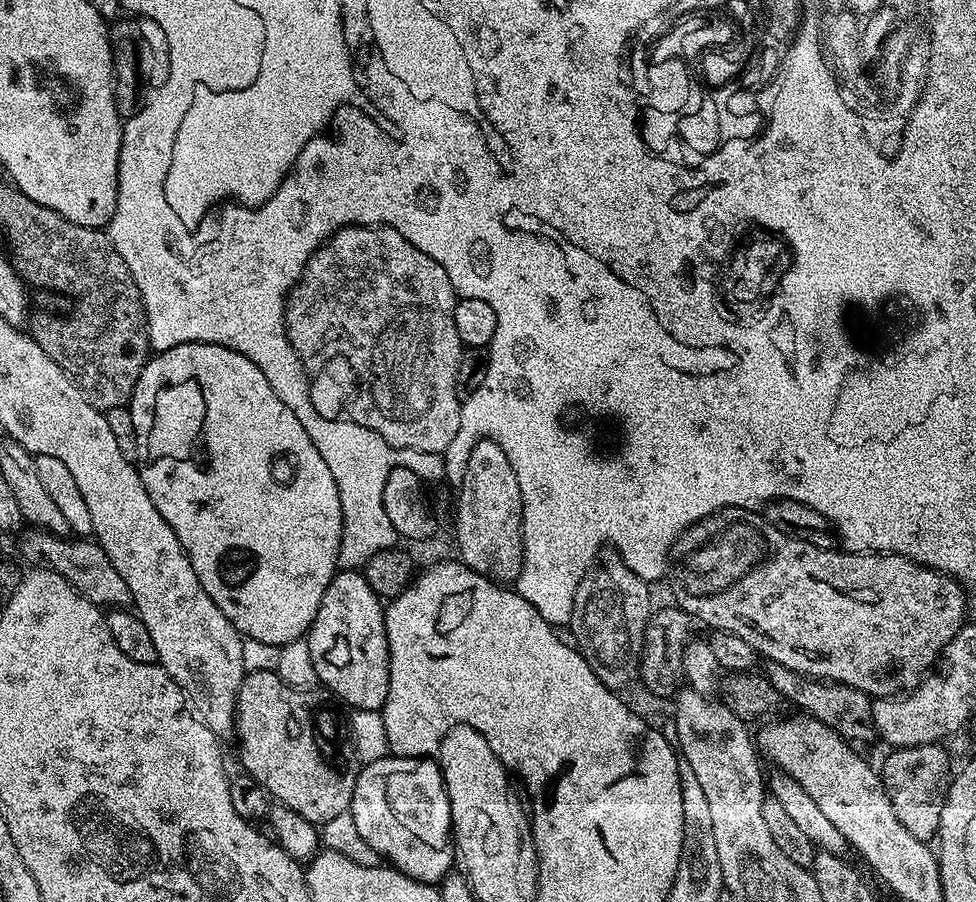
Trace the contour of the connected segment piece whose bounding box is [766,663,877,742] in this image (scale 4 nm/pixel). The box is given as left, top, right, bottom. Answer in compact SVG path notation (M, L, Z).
M769 663L767 665L766 675L768 681L778 690L778 694L785 701L793 704L793 709L801 713L813 716L818 720L830 726L839 736L843 736L849 742L856 740L877 739L874 718L872 717L873 697L862 690L854 690L845 684L834 684L822 680L814 680L811 676L804 676L801 672L782 666L781 664Z

